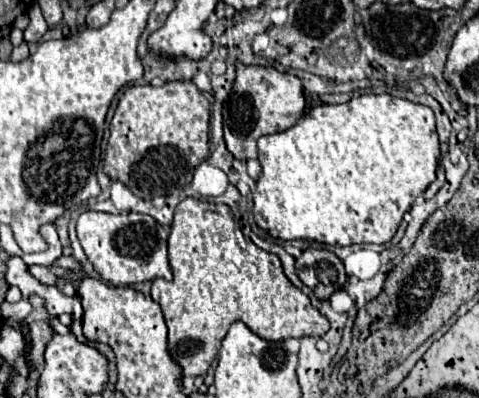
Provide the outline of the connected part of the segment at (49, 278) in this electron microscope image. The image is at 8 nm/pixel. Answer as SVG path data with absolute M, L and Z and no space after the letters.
M29 266L29 270L31 270L31 274L39 280L39 282L43 282L43 284L55 284L55 280L57 280L57 276L47 268L47 266Z

